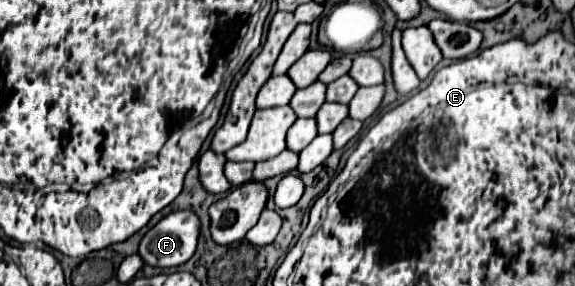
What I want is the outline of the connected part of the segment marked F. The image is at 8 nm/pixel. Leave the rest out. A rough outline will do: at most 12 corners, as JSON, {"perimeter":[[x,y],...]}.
{"perimeter":[[171,212],[141,238],[149,266],[193,256],[199,218]]}

